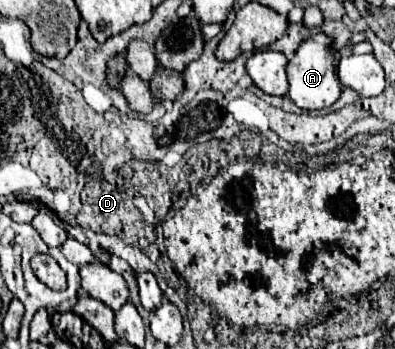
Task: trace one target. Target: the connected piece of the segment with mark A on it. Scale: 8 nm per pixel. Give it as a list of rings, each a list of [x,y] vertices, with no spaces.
[[[320,32],[302,40],[294,58],[288,62],[288,68],[286,68],[288,82],[290,82],[288,96],[294,100],[294,104],[304,110],[320,110],[320,108],[332,106],[342,94],[342,84],[338,82],[336,66],[338,66],[338,58],[334,50],[334,40],[330,36]]]

